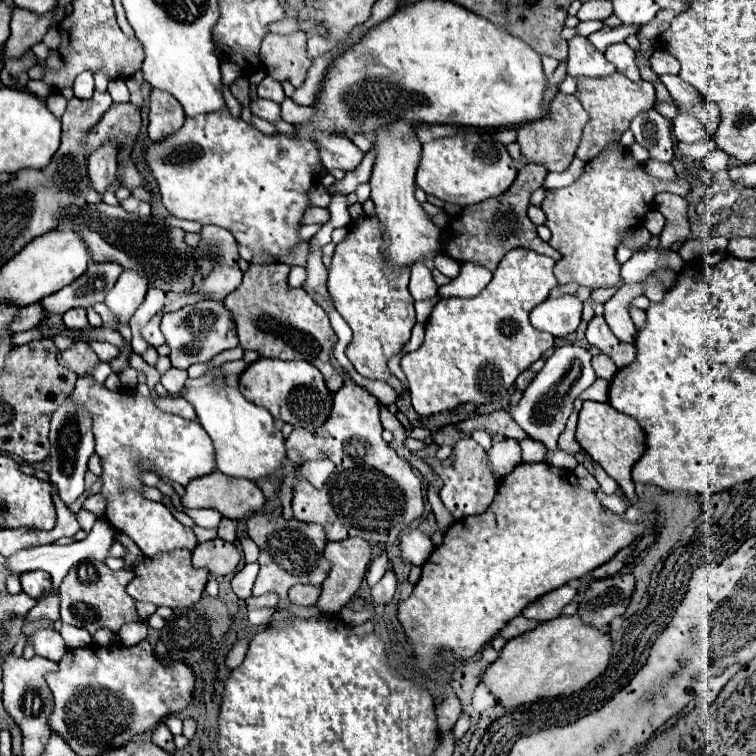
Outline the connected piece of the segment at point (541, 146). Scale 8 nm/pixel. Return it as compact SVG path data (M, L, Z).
M558 91L542 119L524 123L516 129L516 143L520 145L522 155L530 163L538 163L538 165L546 167L548 171L564 171L564 169L568 169L570 161L574 159L576 147L580 143L580 133L582 133L582 127L586 121L588 121L588 113L580 105L580 101L576 101L574 95L566 95L566 93Z

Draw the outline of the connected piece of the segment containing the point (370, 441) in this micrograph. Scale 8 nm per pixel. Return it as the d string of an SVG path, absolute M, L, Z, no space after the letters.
M346 383L334 393L332 411L324 425L314 431L294 429L286 439L286 449L288 469L298 469L300 459L330 459L336 465L330 477L330 489L314 489L308 481L296 481L292 501L294 517L324 525L330 541L358 535L370 545L392 545L404 527L422 515L422 483L410 463L382 439L378 401L356 383Z

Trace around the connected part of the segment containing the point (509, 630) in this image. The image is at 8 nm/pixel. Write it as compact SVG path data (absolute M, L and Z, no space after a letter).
M518 615L516 619L512 619L512 621L500 631L500 635L508 641L508 639L512 639L512 637L518 637L518 635L522 635L522 633L534 629L536 625L538 625L538 621L532 621L532 619L526 619L526 617Z

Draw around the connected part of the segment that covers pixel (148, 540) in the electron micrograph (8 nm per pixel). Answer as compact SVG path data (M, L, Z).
M78 377L76 381L76 387L70 395L78 405L82 405L90 417L92 417L92 433L94 433L94 441L96 441L96 453L102 457L102 489L100 493L108 499L108 507L106 507L106 513L104 513L104 519L116 529L116 531L122 531L126 533L138 547L140 551L146 555L146 557L152 557L156 553L164 553L164 551L172 551L172 549L194 549L198 543L196 543L196 537L192 533L190 527L182 525L168 507L164 507L162 503L156 503L156 501L148 501L140 495L140 487L142 487L142 481L140 481L140 469L138 469L138 461L140 459L150 459L156 469L160 469L172 483L180 483L182 487L188 485L192 479L200 477L200 475L208 475L216 469L216 463L214 463L214 447L212 447L212 441L208 437L208 433L202 429L202 425L198 421L186 421L178 415L172 415L172 413L164 413L160 411L152 399L148 397L142 397L140 393L132 391L132 389L118 389L118 391L110 391L106 389L102 383L96 383L94 377Z

